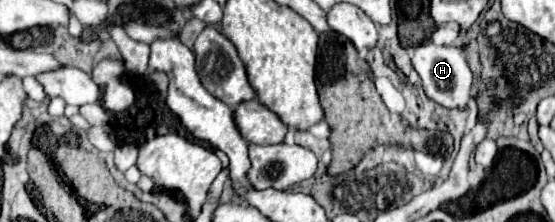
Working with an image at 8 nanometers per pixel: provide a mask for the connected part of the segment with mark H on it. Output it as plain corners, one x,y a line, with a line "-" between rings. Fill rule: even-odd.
426,41
414,49
412,59
414,69
418,71
426,95
446,109
466,109
470,99
474,99
472,91
472,71
464,59
462,49
458,47
436,47
432,41

